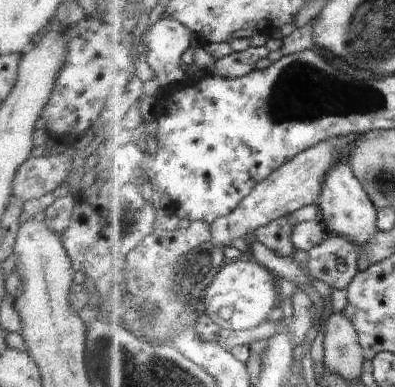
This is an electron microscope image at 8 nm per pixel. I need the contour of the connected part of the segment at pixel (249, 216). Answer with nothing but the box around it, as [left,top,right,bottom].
[212,138,358,248]

